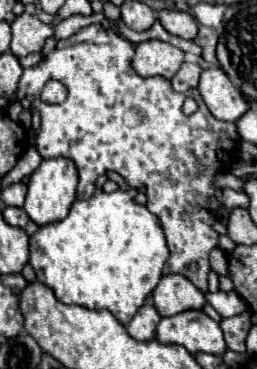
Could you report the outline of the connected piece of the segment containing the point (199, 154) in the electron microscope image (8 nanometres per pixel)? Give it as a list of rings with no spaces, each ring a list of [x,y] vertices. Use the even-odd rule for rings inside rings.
[[[88,25],[80,33],[58,41],[54,51],[42,63],[24,69],[16,98],[21,100],[27,95],[34,97],[32,105],[40,113],[40,129],[36,133],[34,145],[42,159],[66,157],[74,161],[78,169],[78,199],[90,197],[94,193],[96,179],[106,171],[120,173],[128,187],[142,185],[146,189],[146,207],[160,219],[170,247],[164,275],[180,273],[188,277],[202,293],[208,293],[210,251],[218,247],[220,239],[220,235],[214,231],[214,223],[218,221],[218,213],[222,209],[222,189],[216,187],[214,175],[236,161],[240,137],[234,123],[218,121],[212,117],[197,89],[190,89],[187,93],[174,93],[170,81],[164,77],[140,77],[132,69],[132,55],[134,45],[120,37],[114,29],[104,31],[102,25]],[[50,79],[58,79],[68,89],[66,101],[60,105],[50,105],[40,99],[40,93]],[[186,97],[196,99],[200,105],[200,109],[190,117],[182,113],[182,101]],[[190,261],[198,263],[196,273],[186,269]]]

